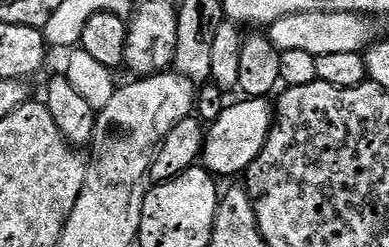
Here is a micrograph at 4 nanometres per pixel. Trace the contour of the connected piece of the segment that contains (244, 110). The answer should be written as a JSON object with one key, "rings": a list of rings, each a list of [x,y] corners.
{"rings":[[[264,97],[240,99],[226,104],[222,114],[206,128],[205,146],[201,149],[201,161],[214,177],[224,179],[244,174],[251,167],[267,143],[267,135],[273,126],[275,109]]]}

